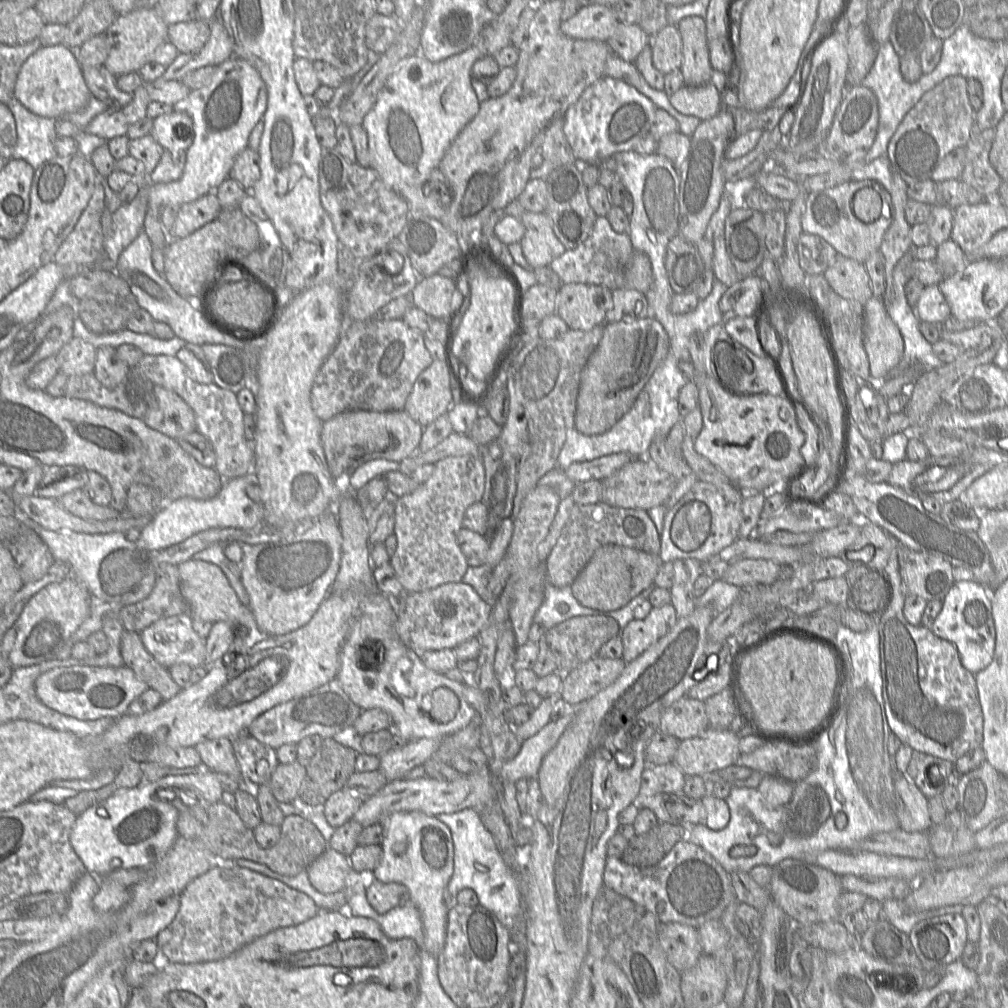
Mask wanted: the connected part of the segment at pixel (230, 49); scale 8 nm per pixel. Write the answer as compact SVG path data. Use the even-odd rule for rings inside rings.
M220 19L210 22L210 37L198 51L179 54L166 68L162 78L165 81L180 81L187 73L204 66L218 66L234 56L234 45Z

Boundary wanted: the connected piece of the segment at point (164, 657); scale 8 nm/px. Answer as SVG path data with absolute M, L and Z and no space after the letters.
M188 613L159 619L142 630L140 637L146 650L165 668L182 663L192 668L205 664L206 639L193 630L192 618Z

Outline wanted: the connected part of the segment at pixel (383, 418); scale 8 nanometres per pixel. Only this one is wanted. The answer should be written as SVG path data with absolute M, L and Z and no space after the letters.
M403 409L385 412L354 410L339 413L323 422L321 444L330 473L345 480L362 464L385 459L400 463L417 451L424 427Z

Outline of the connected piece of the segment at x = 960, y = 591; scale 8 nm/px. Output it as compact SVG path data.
M975 580L955 582L943 599L942 610L931 631L939 638L954 644L962 665L968 671L976 674L989 666L994 656L996 633L991 600L985 587Z

